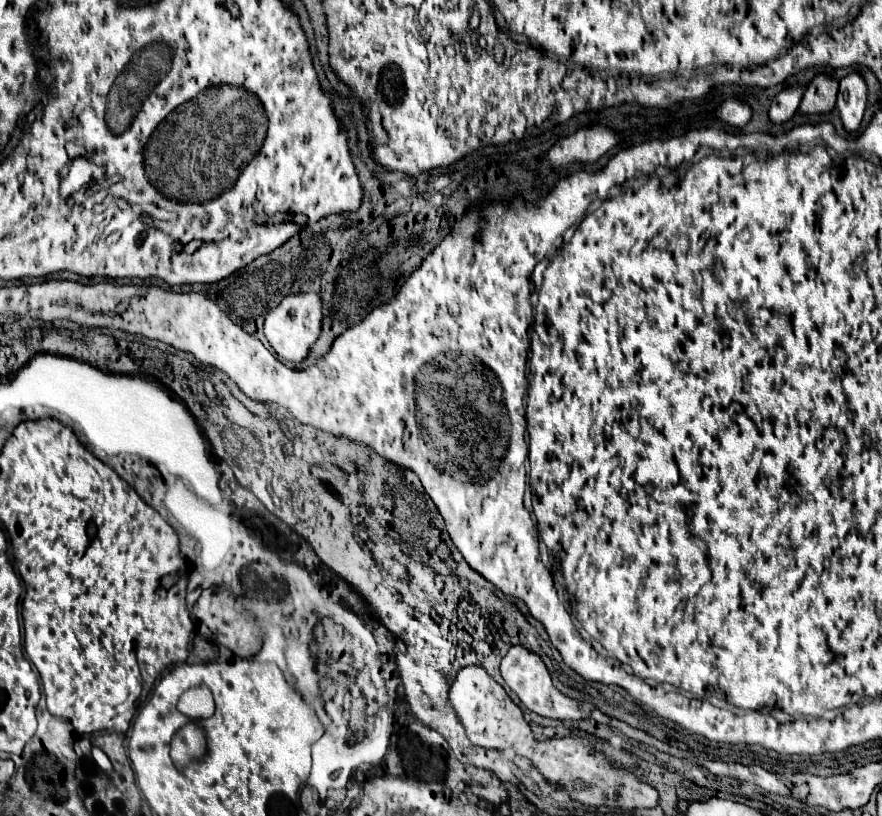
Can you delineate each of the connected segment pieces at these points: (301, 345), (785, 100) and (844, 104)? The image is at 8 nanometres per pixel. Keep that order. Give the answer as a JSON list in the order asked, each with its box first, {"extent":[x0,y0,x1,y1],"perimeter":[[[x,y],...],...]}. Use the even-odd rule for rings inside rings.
[{"extent":[264,293,322,361],"perimeter":[[[300,293],[300,295],[288,295],[276,305],[264,321],[264,335],[270,343],[270,347],[286,361],[302,361],[316,341],[320,333],[322,323],[322,303],[316,293]]]},{"extent":[770,85,802,125],"perimeter":[[[798,85],[780,91],[772,101],[770,121],[776,123],[776,125],[782,125],[782,123],[790,121],[796,113],[798,105],[800,105],[800,99],[802,99],[802,87],[798,87]]]},{"extent":[838,73,866,133],"perimeter":[[[852,73],[840,81],[838,103],[842,125],[848,133],[858,131],[866,109],[866,83],[858,73]]]}]

